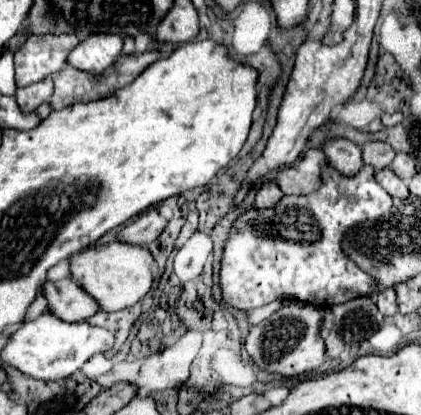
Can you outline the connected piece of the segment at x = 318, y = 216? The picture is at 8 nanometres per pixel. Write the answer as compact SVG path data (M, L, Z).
M364 166L358 176L342 176L334 168L326 168L322 174L324 182L318 192L310 196L284 196L278 206L260 210L252 208L242 212L236 220L236 232L230 234L220 268L220 284L224 302L232 308L252 310L264 306L280 296L298 298L300 302L310 302L316 306L334 306L354 300L358 296L376 296L374 278L362 272L350 258L344 256L340 242L348 228L358 222L374 220L392 208L392 196L374 180L374 168Z

